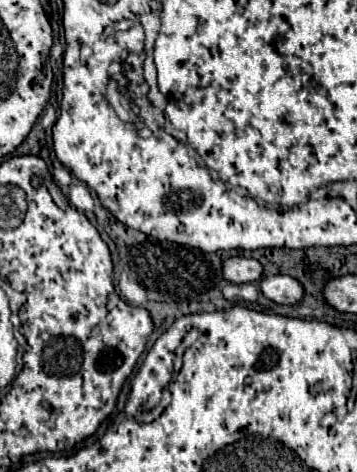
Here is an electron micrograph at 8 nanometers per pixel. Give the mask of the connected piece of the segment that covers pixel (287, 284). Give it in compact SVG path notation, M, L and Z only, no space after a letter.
M277 274L277 276L267 276L261 282L263 294L277 302L277 304L297 304L303 298L303 286L291 276Z

